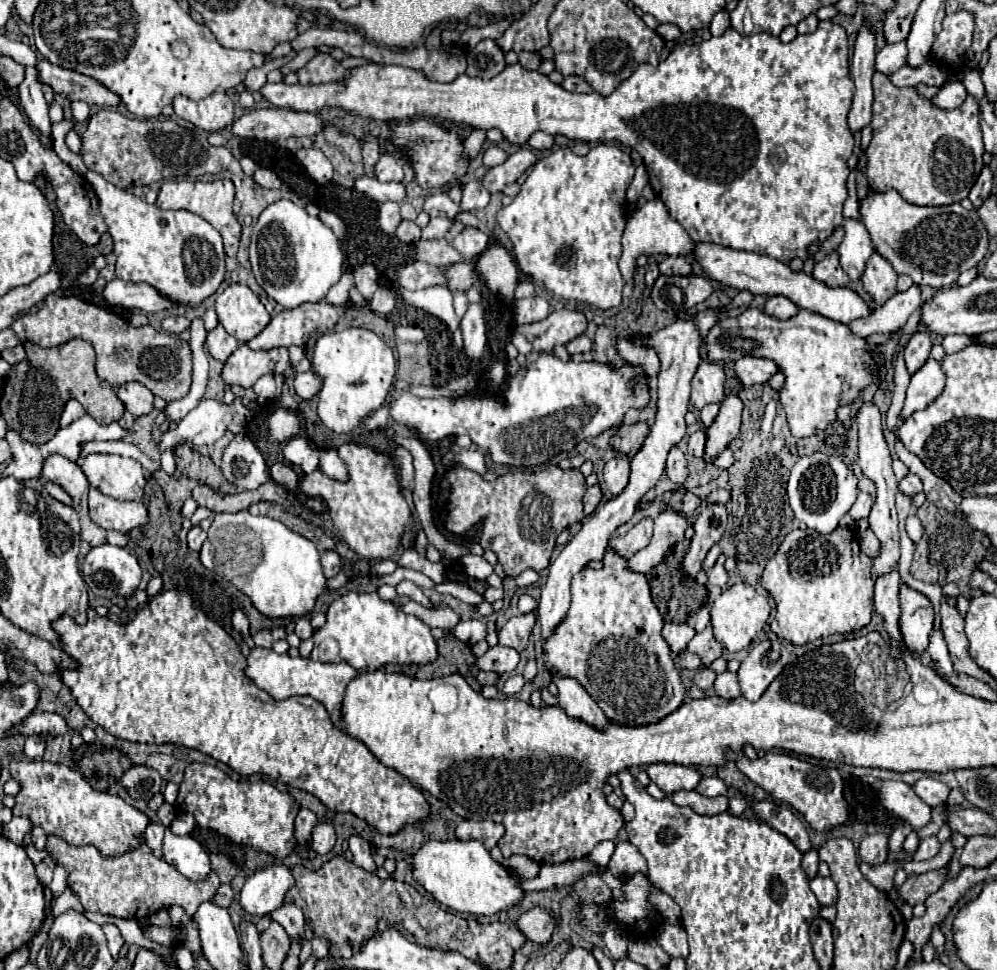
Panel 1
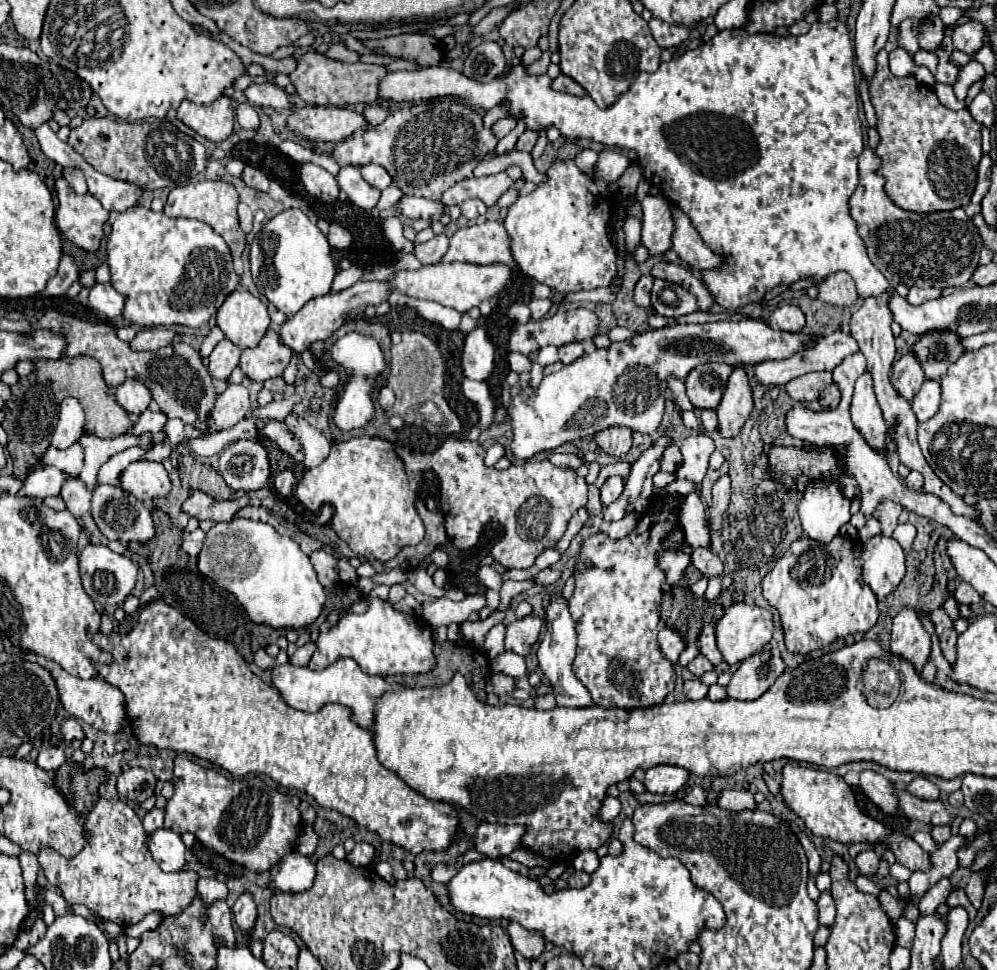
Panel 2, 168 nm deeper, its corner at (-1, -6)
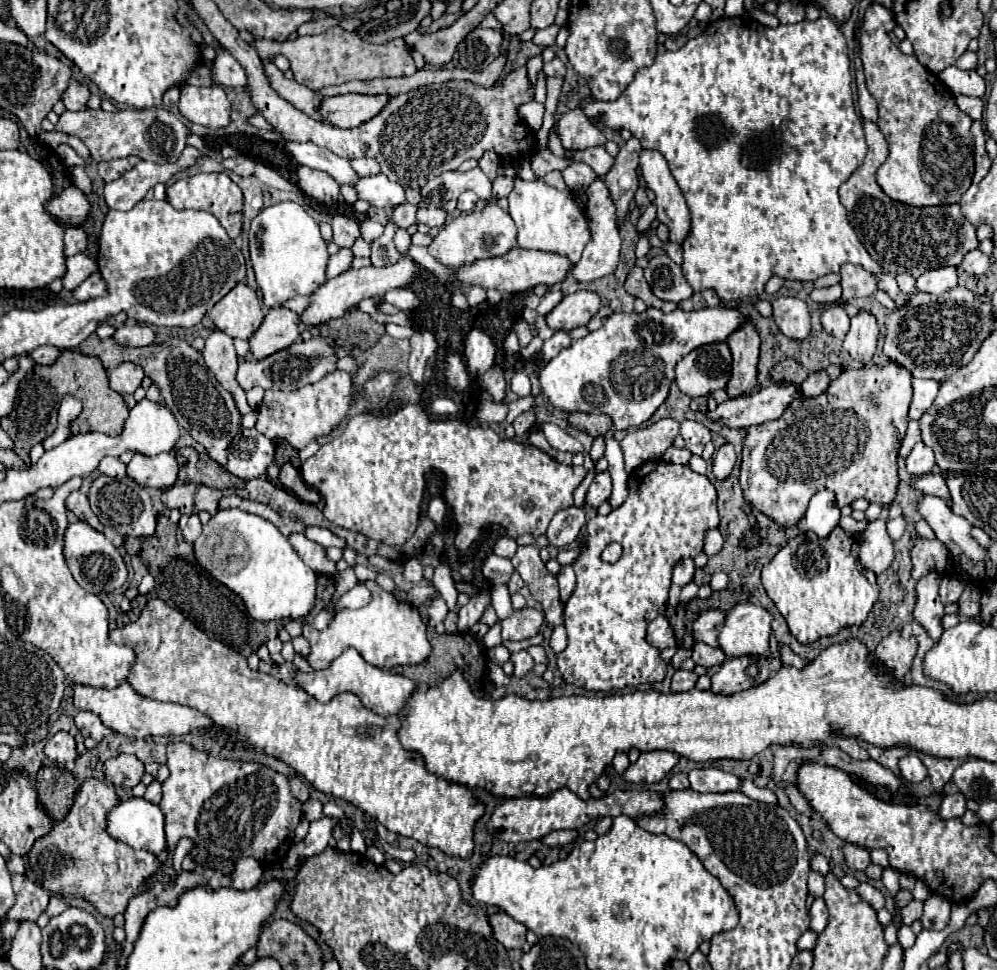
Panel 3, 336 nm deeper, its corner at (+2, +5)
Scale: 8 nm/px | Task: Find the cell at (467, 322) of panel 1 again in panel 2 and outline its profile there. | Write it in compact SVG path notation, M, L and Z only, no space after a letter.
M482 327L466 335L462 351L462 369L468 379L486 379L494 369L494 345Z

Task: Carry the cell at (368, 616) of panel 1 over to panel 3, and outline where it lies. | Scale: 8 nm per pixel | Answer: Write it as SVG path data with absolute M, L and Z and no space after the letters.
M373 580L363 584L371 590L371 602L367 606L357 610L339 610L323 632L309 628L309 624L303 626L303 636L311 642L311 654L307 662L315 670L327 668L347 648L359 650L359 654L363 654L363 658L377 668L419 664L429 656L431 644L427 640L427 626L421 622L417 608L413 604L399 602L391 592L381 590Z

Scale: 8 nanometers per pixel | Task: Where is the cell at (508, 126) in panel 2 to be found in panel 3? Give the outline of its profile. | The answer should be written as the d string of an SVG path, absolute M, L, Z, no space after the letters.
M531 100L529 104L523 104L519 106L519 116L523 118L523 122L533 130L537 132L541 128L541 122L543 122L543 114L545 114L545 106L541 102L535 102Z

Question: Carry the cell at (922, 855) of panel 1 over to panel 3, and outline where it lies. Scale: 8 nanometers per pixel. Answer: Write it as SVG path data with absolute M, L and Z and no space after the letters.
M957 792L953 796L945 796L943 802L941 802L941 808L939 808L939 816L941 818L961 818L967 810L967 798Z

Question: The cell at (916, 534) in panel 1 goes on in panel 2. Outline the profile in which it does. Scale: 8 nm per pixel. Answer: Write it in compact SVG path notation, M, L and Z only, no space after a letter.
M904 523L904 525L898 525L898 527L896 527L896 531L894 531L892 537L902 545L902 549L908 551L908 549L912 547L914 537L916 537L916 529L914 529L912 523Z

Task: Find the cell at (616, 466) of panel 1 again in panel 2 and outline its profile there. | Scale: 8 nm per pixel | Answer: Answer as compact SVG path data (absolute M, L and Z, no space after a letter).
M612 475L606 479L606 483L602 485L600 489L600 499L602 499L602 505L610 505L612 501L616 501L620 495L622 495L622 489L624 489L624 479L618 477L618 475Z

